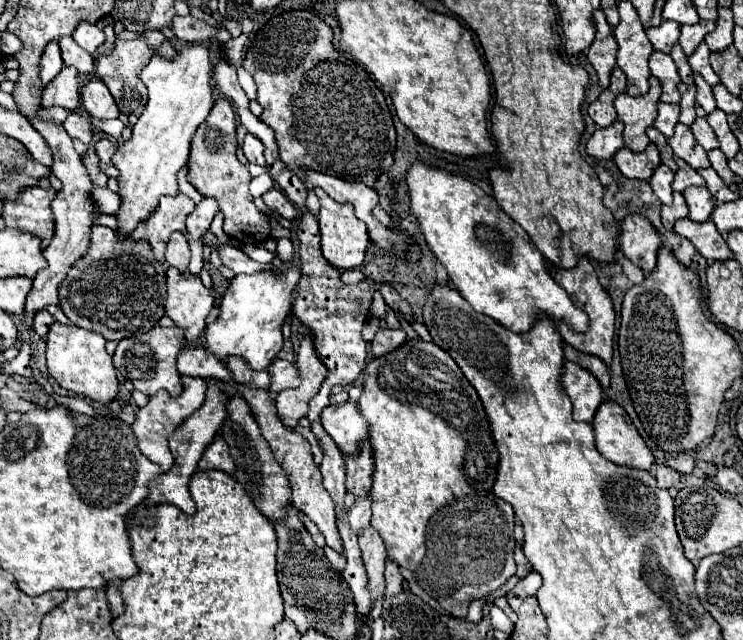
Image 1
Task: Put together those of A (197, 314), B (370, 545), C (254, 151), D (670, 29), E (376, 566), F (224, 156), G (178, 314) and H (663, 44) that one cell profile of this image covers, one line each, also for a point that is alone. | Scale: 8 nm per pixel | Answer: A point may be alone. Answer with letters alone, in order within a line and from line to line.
A G
B E
C
D H
F

